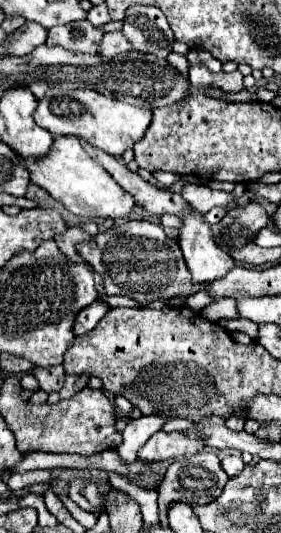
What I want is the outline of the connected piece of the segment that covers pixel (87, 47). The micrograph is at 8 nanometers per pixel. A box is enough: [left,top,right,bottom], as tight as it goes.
[47,20,103,54]

